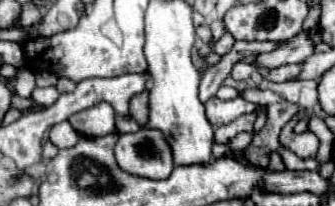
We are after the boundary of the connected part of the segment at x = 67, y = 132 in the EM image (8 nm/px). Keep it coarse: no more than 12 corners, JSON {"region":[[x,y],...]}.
{"region":[[68,121],[56,123],[50,141],[58,149],[74,147],[80,139]]}

